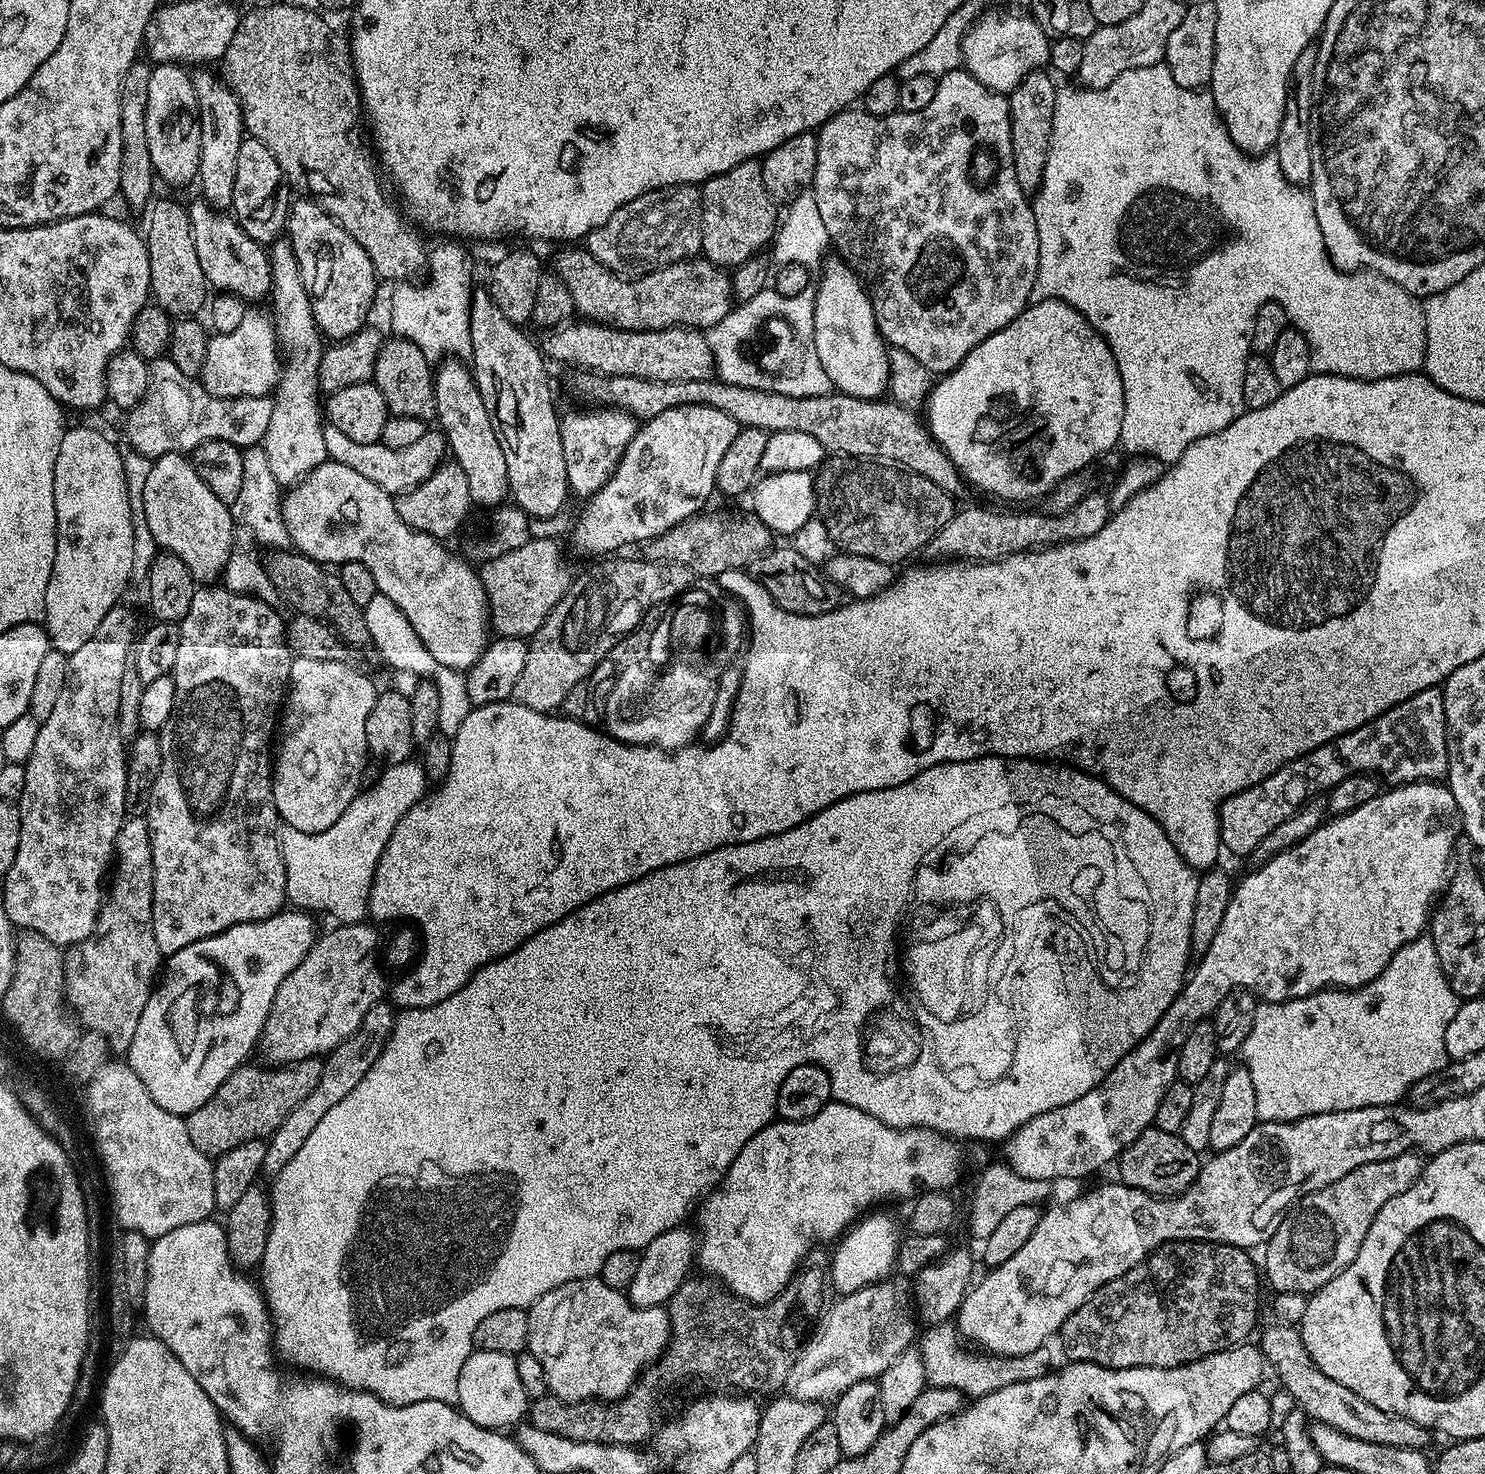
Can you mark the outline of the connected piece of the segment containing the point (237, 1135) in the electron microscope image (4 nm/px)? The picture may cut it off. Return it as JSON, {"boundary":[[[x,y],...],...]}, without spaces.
{"boundary":[[[314,1056],[293,1064],[264,1068],[252,1063],[245,1062],[236,1068],[212,1097],[186,1117],[190,1142],[209,1158],[226,1154],[226,1150],[234,1150],[234,1146],[242,1146],[242,1142],[271,1136],[278,1126],[282,1126],[286,1114],[318,1086],[318,1078],[322,1078],[324,1069],[323,1059]]]}

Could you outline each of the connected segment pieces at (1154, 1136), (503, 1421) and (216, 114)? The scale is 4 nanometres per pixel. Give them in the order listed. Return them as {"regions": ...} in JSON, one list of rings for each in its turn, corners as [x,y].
{"regions":[[[[1153,1126],[1142,1130],[1142,1134],[1138,1134],[1138,1138],[1134,1138],[1134,1142],[1130,1142],[1130,1146],[1126,1146],[1126,1150],[1120,1153],[1118,1180],[1127,1188],[1137,1188],[1152,1196],[1177,1196],[1196,1181],[1201,1163],[1201,1157],[1190,1150],[1186,1142],[1182,1142],[1179,1134],[1158,1130]]],[[[471,1352],[466,1362],[462,1362],[462,1374],[458,1374],[458,1408],[470,1422],[483,1428],[508,1430],[519,1425],[529,1415],[530,1401],[518,1379],[516,1356],[504,1352]]],[[[200,66],[191,73],[194,94],[198,102],[200,119],[200,145],[198,146],[198,170],[196,180],[200,184],[199,195],[204,203],[217,210],[228,210],[234,198],[234,177],[238,167],[238,146],[246,138],[244,131],[244,112],[232,89],[216,76],[208,66]]]]}

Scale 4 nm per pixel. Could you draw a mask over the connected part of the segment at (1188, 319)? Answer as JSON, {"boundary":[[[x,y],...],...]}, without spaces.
{"boundary":[[[1163,62],[1155,64],[1154,66],[1139,68],[1138,70],[1126,70],[1122,74],[1118,74],[1115,82],[1105,88],[1089,88],[1079,91],[1080,92],[1064,92],[1064,90],[1060,90],[1056,93],[1052,145],[1046,158],[1046,170],[1042,174],[1042,182],[1040,183],[1040,187],[1036,189],[1034,199],[1031,201],[1034,222],[1038,230],[1038,250],[1040,251],[1038,274],[1032,287],[1032,300],[1061,300],[1070,306],[1074,306],[1074,310],[1081,312],[1087,320],[1099,322],[1096,324],[1096,332],[1110,346],[1110,350],[1114,354],[1114,362],[1118,366],[1118,374],[1122,378],[1124,417],[1122,418],[1122,430],[1120,431],[1120,444],[1125,453],[1128,451],[1128,454],[1153,456],[1155,460],[1160,460],[1166,466],[1171,466],[1175,464],[1178,458],[1182,458],[1186,446],[1190,446],[1202,436],[1208,436],[1217,428],[1225,428],[1228,423],[1236,420],[1238,406],[1236,408],[1231,398],[1242,397],[1241,382],[1244,377],[1246,350],[1251,349],[1252,346],[1252,317],[1254,314],[1258,314],[1258,306],[1262,306],[1271,300],[1278,302],[1278,306],[1282,306],[1282,310],[1286,310],[1289,325],[1297,328],[1306,338],[1306,342],[1310,346],[1310,362],[1312,363],[1313,373],[1322,376],[1345,376],[1346,378],[1354,378],[1355,380],[1381,380],[1387,376],[1401,376],[1407,372],[1420,372],[1421,369],[1423,369],[1424,359],[1426,358],[1426,318],[1424,317],[1423,303],[1421,303],[1417,297],[1410,295],[1405,288],[1398,286],[1394,282],[1390,282],[1390,278],[1386,278],[1377,272],[1367,270],[1342,272],[1340,269],[1335,268],[1332,261],[1328,259],[1328,249],[1324,246],[1322,226],[1318,226],[1318,214],[1314,214],[1314,202],[1312,201],[1311,191],[1305,190],[1299,184],[1291,184],[1282,174],[1275,155],[1252,155],[1244,152],[1237,146],[1230,138],[1230,134],[1226,130],[1224,123],[1220,121],[1219,114],[1216,113],[1216,103],[1212,101],[1211,91],[1197,90],[1195,88],[1185,89],[1182,86],[1178,86],[1178,82],[1174,82],[1174,74],[1170,74],[1168,65]]]}

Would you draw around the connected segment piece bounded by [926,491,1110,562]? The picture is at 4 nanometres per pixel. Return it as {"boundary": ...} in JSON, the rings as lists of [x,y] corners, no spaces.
{"boundary":[[[1103,491],[1092,492],[1074,510],[1070,510],[1061,516],[1053,516],[1040,512],[995,512],[992,508],[964,508],[961,507],[956,515],[942,526],[935,538],[929,542],[926,549],[927,555],[940,556],[936,558],[955,558],[960,562],[987,562],[989,560],[1001,560],[1003,556],[1009,556],[1015,552],[1031,552],[1047,548],[1049,544],[1067,544],[1069,540],[1081,540],[1090,538],[1090,534],[1096,534],[1106,526],[1110,515],[1110,500]]]}

